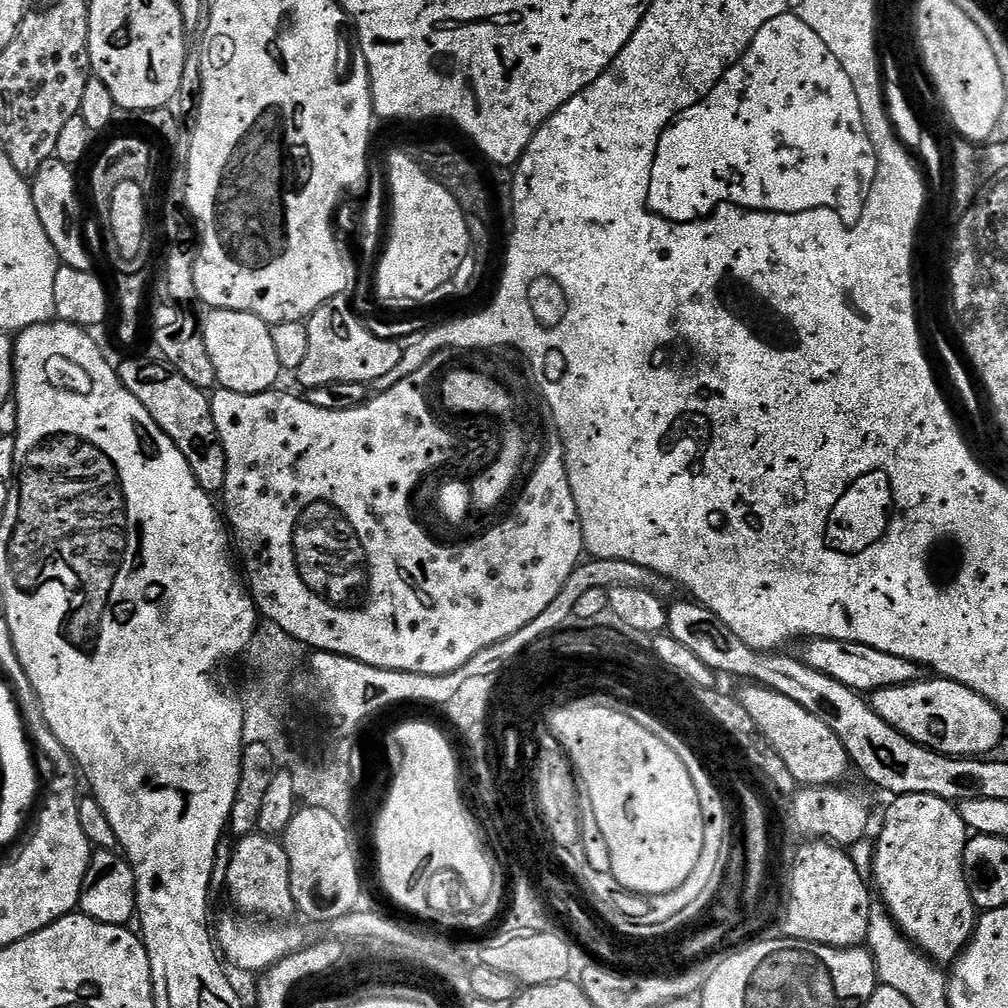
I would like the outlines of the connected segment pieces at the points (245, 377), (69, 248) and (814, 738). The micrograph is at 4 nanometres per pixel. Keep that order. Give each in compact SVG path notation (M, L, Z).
M217 308L203 317L202 327L219 387L238 394L258 394L277 387L276 379L282 376L282 369L270 338L271 327L265 320L249 312Z
M50 159L38 170L38 174L31 177L30 187L34 198L34 210L38 210L38 218L42 218L42 230L46 230L46 238L54 246L61 265L73 268L74 270L93 271L92 256L88 253L88 248L84 245L84 224L80 221L80 196L76 193L76 176L69 165L63 164L58 159Z
M751 682L743 685L744 689L738 692L738 699L742 706L746 706L746 714L754 718L758 730L774 746L778 758L786 762L790 774L794 774L797 785L809 788L826 788L836 786L840 780L850 772L850 761L844 752L842 742L838 742L838 734L826 726L819 718L814 718L810 710L802 710L798 702L784 697L769 688L762 688Z

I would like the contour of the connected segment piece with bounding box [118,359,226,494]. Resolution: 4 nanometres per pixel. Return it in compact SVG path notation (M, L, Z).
M124 360L118 364L120 380L124 388L150 410L150 418L158 422L158 426L182 450L182 458L190 462L190 470L194 470L194 478L210 494L224 491L226 482L226 454L220 441L218 430L212 417L212 402L205 389L194 386L175 368L156 360Z

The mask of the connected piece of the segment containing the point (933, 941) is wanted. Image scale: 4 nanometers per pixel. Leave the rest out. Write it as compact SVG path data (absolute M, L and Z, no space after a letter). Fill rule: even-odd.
M906 794L891 802L893 804L889 806L884 825L880 828L880 837L874 840L876 856L872 860L871 879L875 891L878 896L880 891L883 907L887 908L906 939L912 941L928 959L941 966L951 965L972 941L978 919L978 909L970 898L964 877L964 851L970 835L968 827L962 822L959 807L953 801L934 794Z

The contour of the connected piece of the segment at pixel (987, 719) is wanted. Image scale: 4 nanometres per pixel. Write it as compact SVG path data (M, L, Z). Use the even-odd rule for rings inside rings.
M921 678L906 686L890 686L871 693L872 708L894 730L910 738L923 748L940 752L943 756L984 758L1000 744L1004 736L1004 716L982 694L953 680Z

